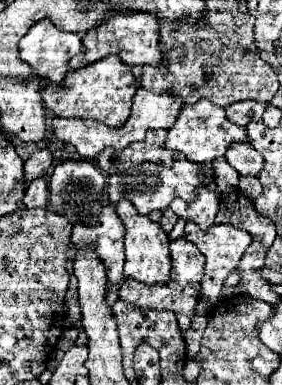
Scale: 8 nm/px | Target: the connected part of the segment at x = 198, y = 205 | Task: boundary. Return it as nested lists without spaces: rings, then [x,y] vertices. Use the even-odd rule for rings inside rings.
[[[202,187],[202,191],[198,191],[198,199],[188,203],[182,199],[174,199],[170,203],[172,211],[176,211],[178,217],[186,219],[186,221],[194,221],[198,223],[198,227],[202,231],[210,229],[214,225],[214,217],[218,213],[218,195],[214,191],[210,191],[208,187]]]

